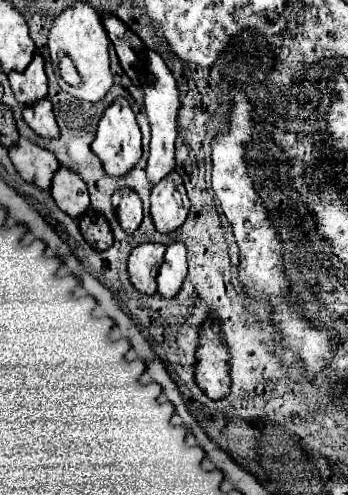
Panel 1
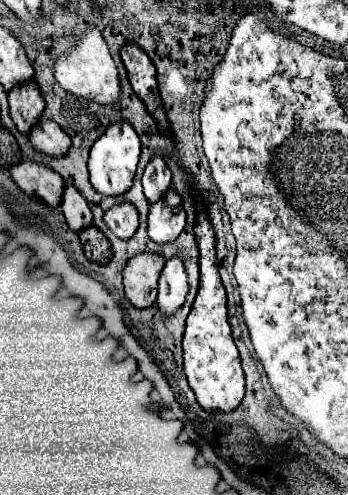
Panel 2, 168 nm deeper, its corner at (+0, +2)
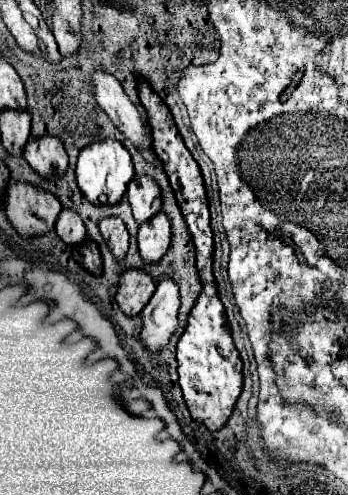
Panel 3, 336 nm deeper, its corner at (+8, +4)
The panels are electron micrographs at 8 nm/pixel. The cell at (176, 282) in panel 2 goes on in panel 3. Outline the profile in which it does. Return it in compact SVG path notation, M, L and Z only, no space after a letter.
M160 279L148 305L142 309L142 339L150 351L162 349L178 325L180 291L172 279Z

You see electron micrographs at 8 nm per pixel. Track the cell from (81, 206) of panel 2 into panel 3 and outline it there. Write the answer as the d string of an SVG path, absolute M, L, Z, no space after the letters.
M64 207L62 213L58 215L58 221L56 221L56 233L60 235L60 239L64 243L76 245L76 243L84 241L86 227L84 227L84 221L80 219L80 215L76 215L76 211L68 211Z

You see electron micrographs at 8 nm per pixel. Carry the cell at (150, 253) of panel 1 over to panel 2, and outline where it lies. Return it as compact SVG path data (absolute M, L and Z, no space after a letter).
M156 253L134 255L124 269L124 291L126 299L136 307L144 309L156 303L158 277L164 269L164 257Z

